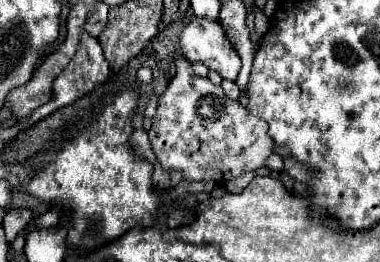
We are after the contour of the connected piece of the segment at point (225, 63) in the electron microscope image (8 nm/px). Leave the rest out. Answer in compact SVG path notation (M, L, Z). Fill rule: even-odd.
M193 19L181 33L183 57L191 63L199 61L217 71L223 79L235 81L241 69L241 59L229 43L219 21Z

